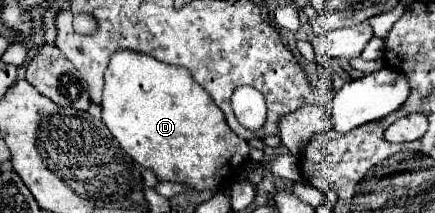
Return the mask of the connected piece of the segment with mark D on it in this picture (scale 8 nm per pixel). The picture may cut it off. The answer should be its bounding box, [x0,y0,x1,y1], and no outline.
[103,51,249,191]

